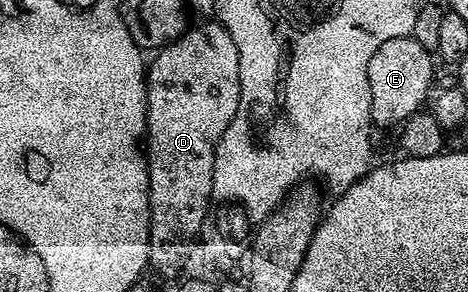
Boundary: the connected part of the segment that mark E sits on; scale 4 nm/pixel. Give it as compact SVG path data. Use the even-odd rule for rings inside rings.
M412 36L403 38L391 38L391 42L383 42L375 54L371 54L371 62L367 66L367 82L371 86L371 114L373 115L372 123L381 128L400 126L406 120L426 107L430 99L431 91L429 87L433 84L433 60L430 49L419 46L419 42Z

